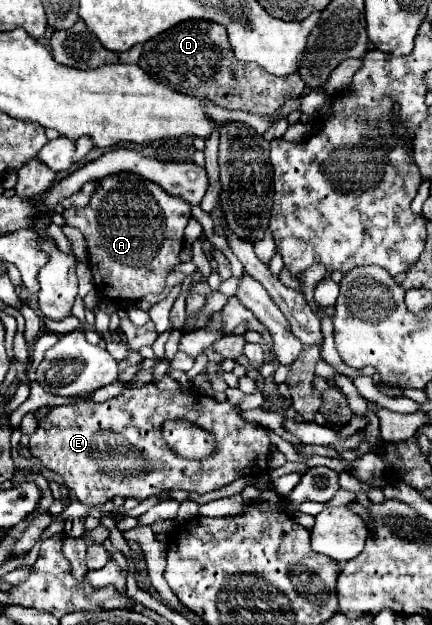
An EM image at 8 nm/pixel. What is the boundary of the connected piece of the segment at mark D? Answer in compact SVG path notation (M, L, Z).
M188 20L144 42L138 66L152 76L152 80L176 92L196 98L210 98L222 108L244 110L260 116L272 116L282 110L288 100L296 100L304 90L304 80L300 74L278 78L264 72L258 64L240 64L240 60L232 56L226 28L216 22Z

